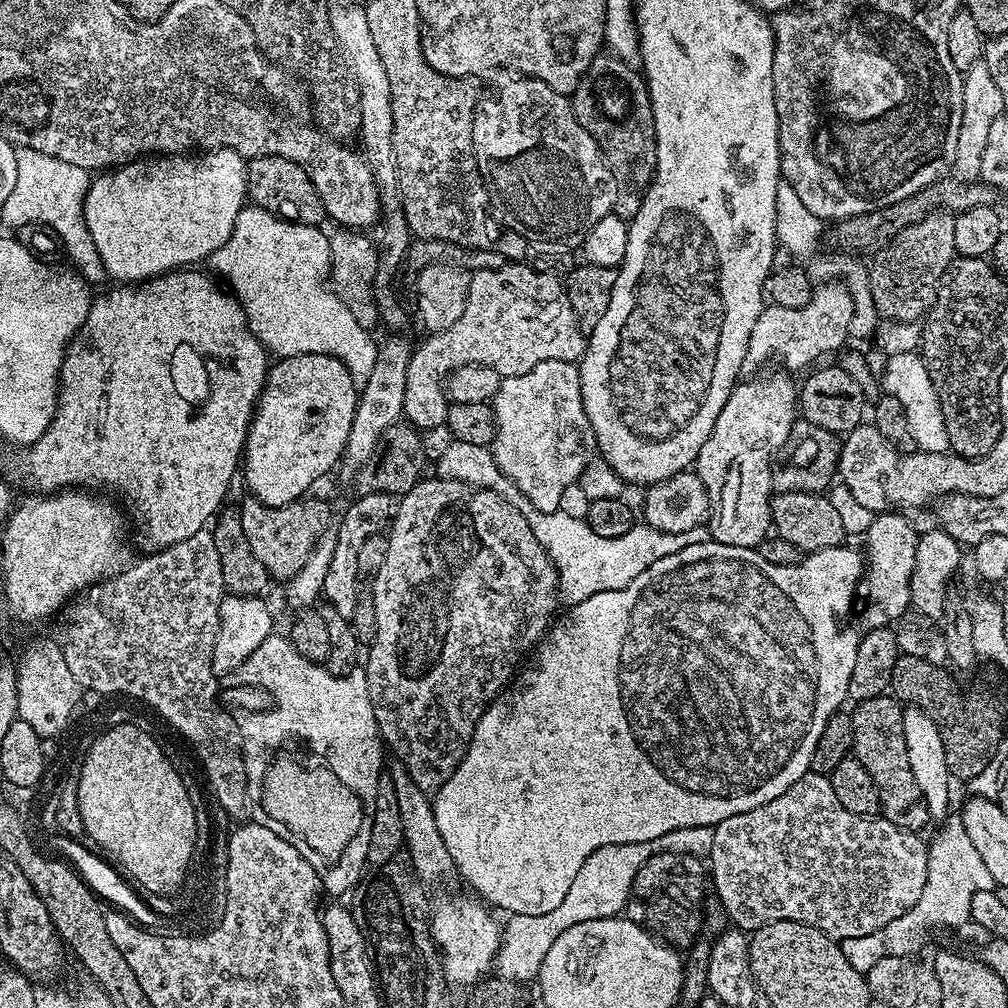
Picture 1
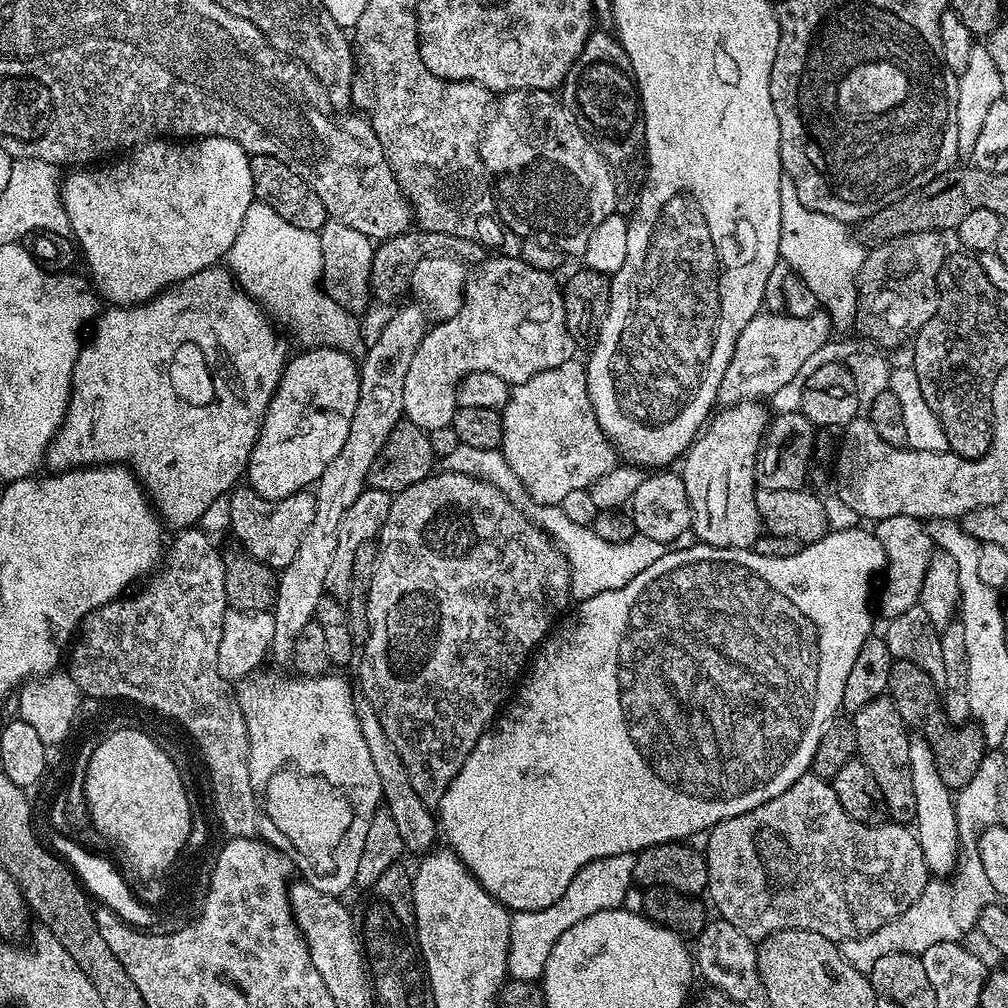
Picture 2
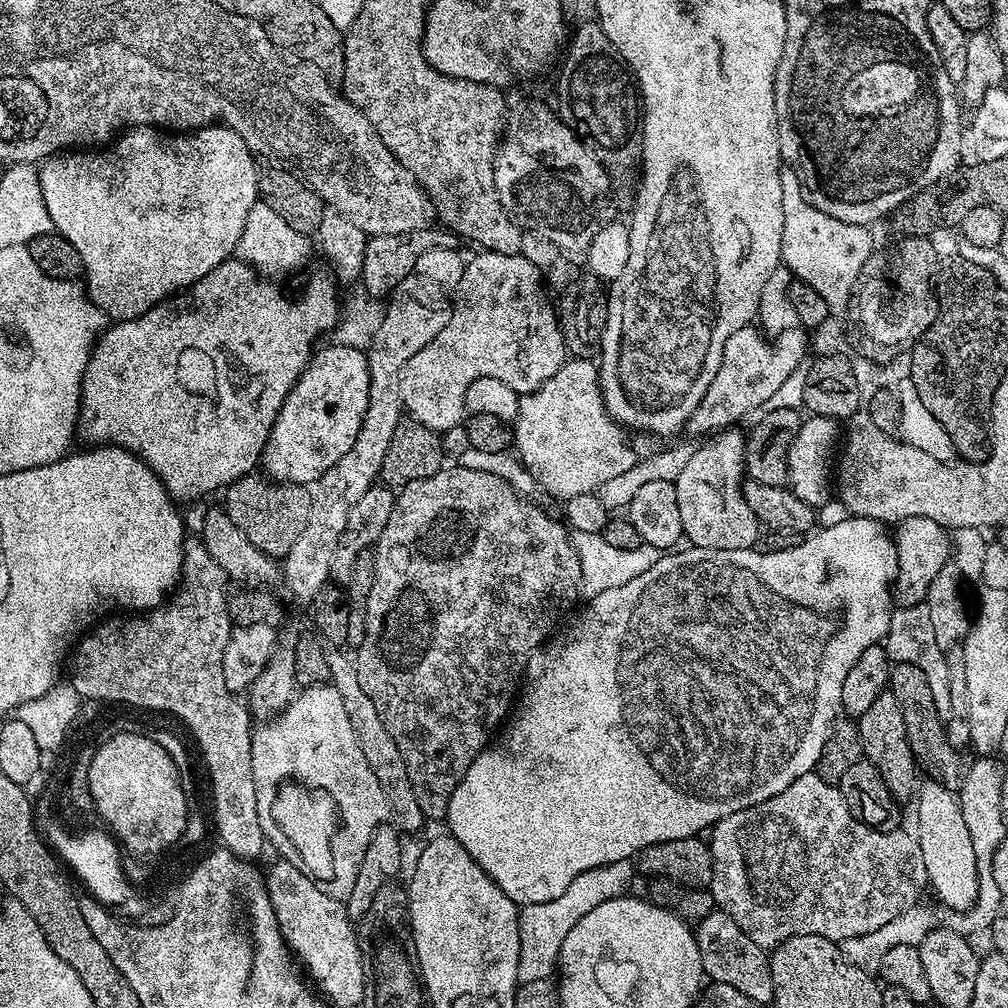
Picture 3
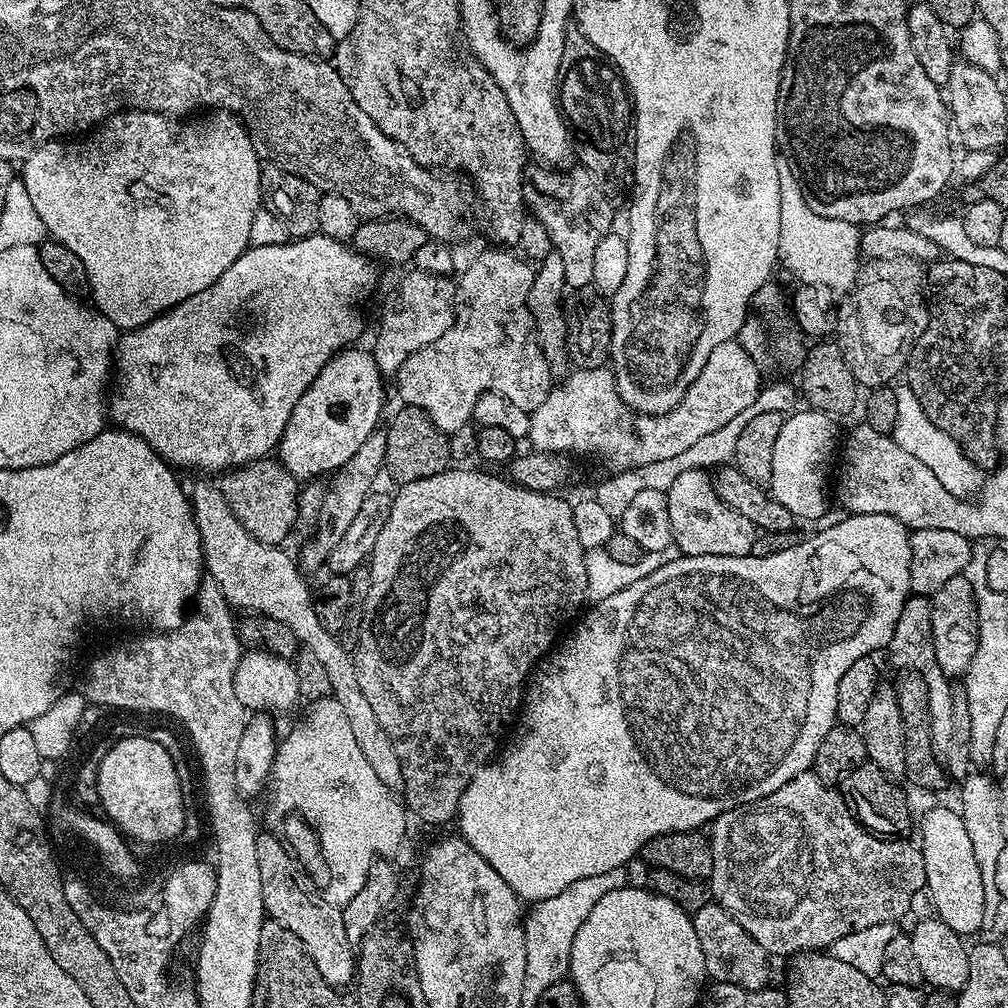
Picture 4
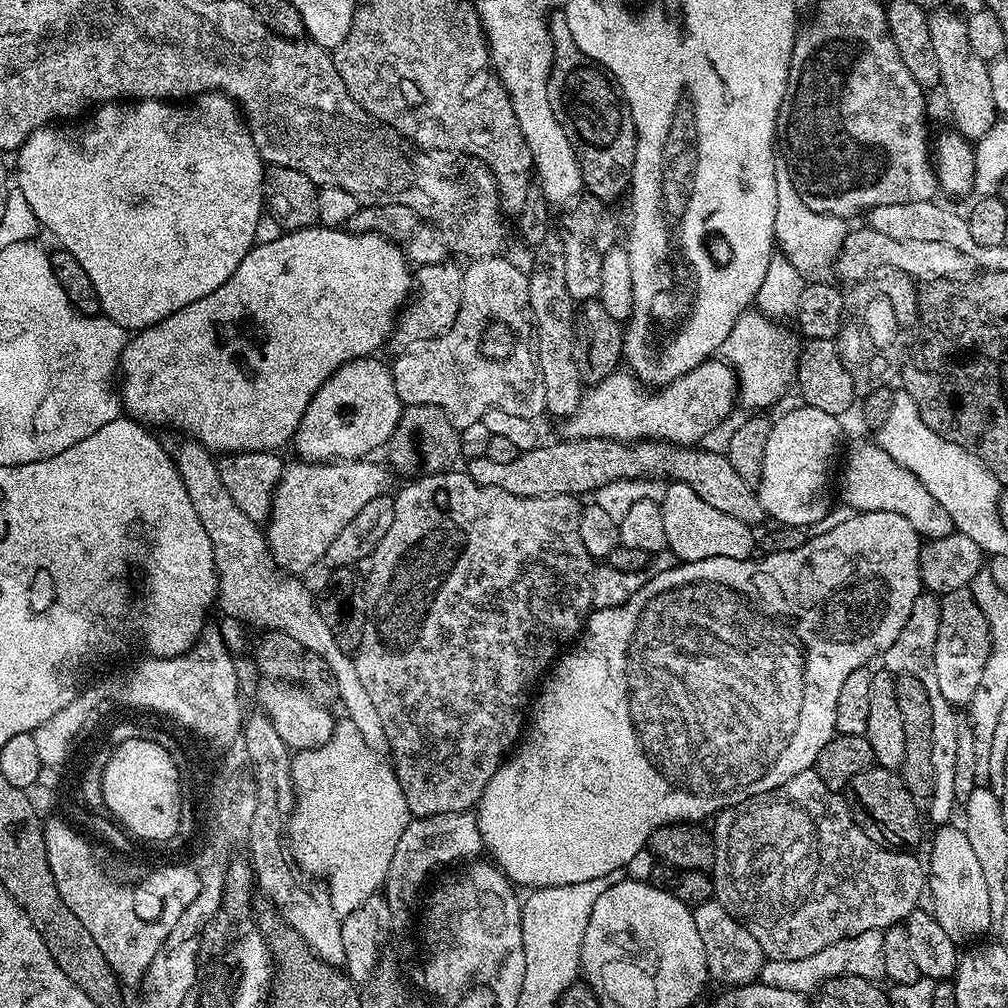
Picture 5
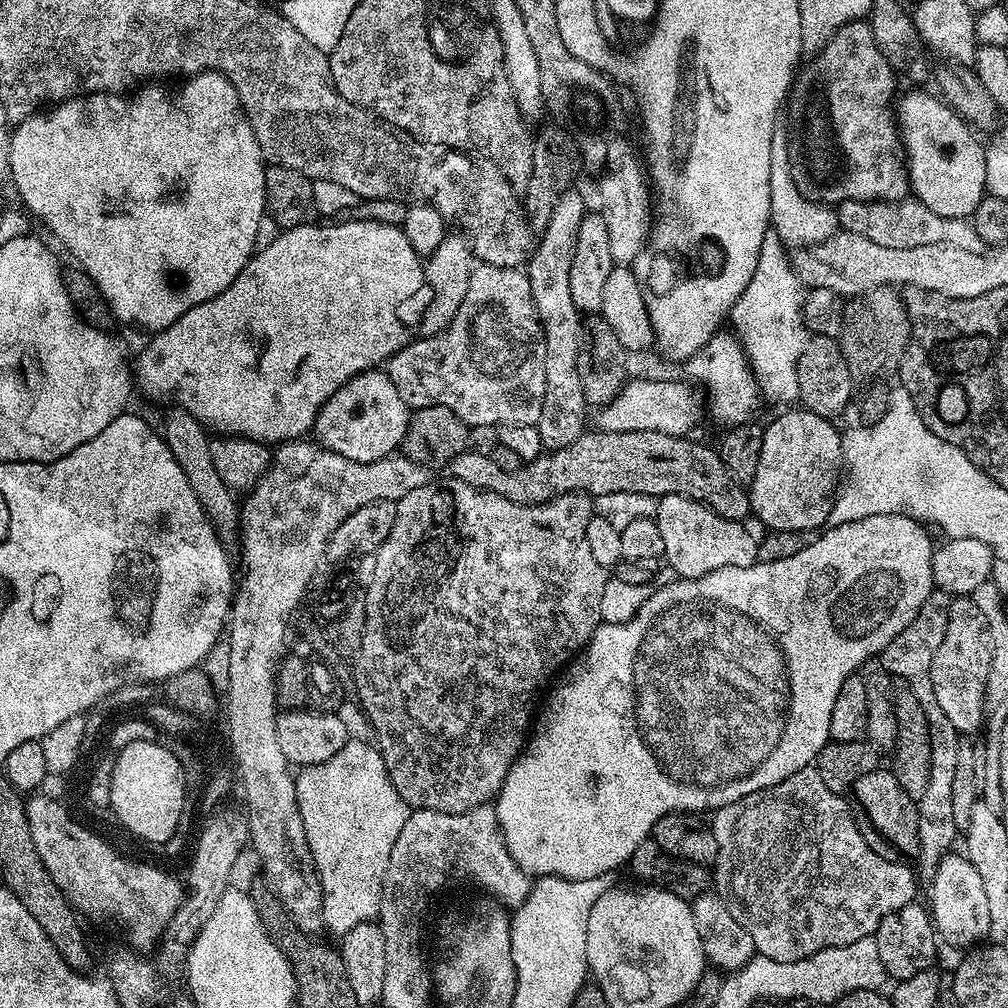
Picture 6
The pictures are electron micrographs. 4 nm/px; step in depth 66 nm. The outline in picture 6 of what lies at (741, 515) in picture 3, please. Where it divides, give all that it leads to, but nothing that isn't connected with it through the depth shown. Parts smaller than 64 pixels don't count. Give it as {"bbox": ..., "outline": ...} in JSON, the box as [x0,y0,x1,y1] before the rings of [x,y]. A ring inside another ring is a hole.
{"bbox":[655,496,757,580],"outline":[[[683,496],[659,497],[655,522],[662,534],[663,559],[677,577],[693,580],[722,566],[746,566],[757,563],[757,537],[751,536],[738,520],[722,518],[712,508]]]}

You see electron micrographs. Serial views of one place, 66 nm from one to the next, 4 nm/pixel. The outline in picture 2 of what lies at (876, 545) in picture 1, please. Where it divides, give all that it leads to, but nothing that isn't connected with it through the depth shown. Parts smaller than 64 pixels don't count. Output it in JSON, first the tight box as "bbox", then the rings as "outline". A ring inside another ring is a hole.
{"bbox":[874,516,934,618],"outline":[[[912,516],[886,518],[875,525],[874,531],[876,537],[882,542],[886,561],[884,589],[880,592],[878,612],[879,615],[881,612],[884,618],[891,618],[917,607],[922,582],[926,578],[926,570],[932,561],[934,543],[927,533],[925,521],[915,520]]]}

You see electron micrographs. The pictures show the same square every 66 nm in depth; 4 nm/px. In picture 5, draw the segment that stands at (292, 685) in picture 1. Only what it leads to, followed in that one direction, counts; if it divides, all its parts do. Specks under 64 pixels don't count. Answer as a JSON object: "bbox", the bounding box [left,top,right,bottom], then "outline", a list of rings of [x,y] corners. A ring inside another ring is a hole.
{"bbox":[292,718,410,918],"outline":[[[346,718],[337,719],[332,737],[322,746],[305,748],[292,756],[292,789],[296,791],[294,820],[300,823],[312,852],[324,863],[328,874],[326,887],[332,895],[332,905],[341,918],[349,916],[362,906],[371,896],[381,891],[384,879],[388,877],[388,867],[394,858],[394,846],[406,830],[410,813],[402,786],[381,753],[370,750],[358,734],[358,726]]]}

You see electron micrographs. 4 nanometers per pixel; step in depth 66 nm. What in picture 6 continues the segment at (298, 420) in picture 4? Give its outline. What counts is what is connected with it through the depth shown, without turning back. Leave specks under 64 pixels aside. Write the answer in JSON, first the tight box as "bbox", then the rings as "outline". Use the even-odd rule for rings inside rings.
{"bbox":[314,371,409,464],"outline":[[[387,371],[359,372],[357,376],[344,383],[322,406],[316,419],[314,440],[326,450],[330,450],[334,454],[342,454],[342,458],[369,464],[393,455],[403,445],[409,419],[409,406],[402,398],[402,394],[398,394],[398,390],[394,390],[394,382],[390,382]]]}

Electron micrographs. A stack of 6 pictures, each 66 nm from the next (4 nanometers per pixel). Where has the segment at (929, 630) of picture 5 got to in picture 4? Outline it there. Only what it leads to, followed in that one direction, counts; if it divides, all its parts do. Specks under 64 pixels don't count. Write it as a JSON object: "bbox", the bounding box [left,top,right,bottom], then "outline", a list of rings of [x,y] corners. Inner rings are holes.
{"bbox":[887,594,954,753],"outline":[[[924,594],[909,595],[907,602],[898,614],[894,626],[894,634],[890,638],[887,651],[892,652],[892,660],[897,669],[909,668],[922,674],[926,687],[929,690],[930,721],[932,729],[932,746],[937,753],[947,753],[950,746],[950,733],[952,732],[954,702],[952,701],[953,685],[949,677],[945,676],[942,666],[938,666],[938,658],[934,654],[934,638],[932,637],[932,623],[930,614],[932,606],[929,597]]]}

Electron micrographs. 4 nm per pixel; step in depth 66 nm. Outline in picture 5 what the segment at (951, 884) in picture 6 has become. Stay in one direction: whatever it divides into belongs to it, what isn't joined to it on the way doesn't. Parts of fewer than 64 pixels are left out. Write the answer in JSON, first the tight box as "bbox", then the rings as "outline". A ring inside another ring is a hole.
{"bbox":[926,826,994,942],"outline":[[[940,826],[935,829],[936,837],[932,840],[932,849],[926,856],[926,892],[932,895],[930,911],[935,916],[938,926],[950,934],[957,942],[975,941],[994,923],[990,910],[990,890],[986,886],[986,877],[982,875],[970,838],[966,838],[963,827]]]}

